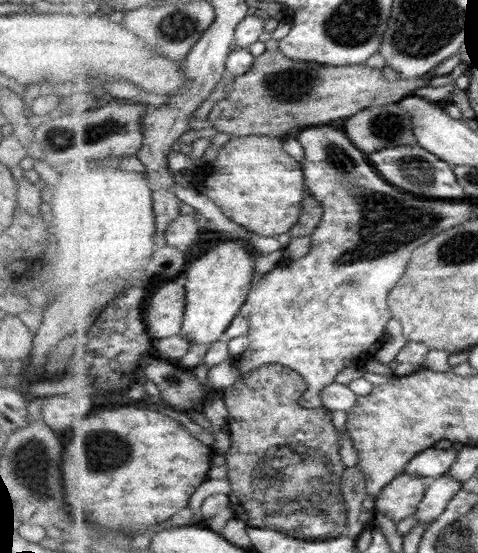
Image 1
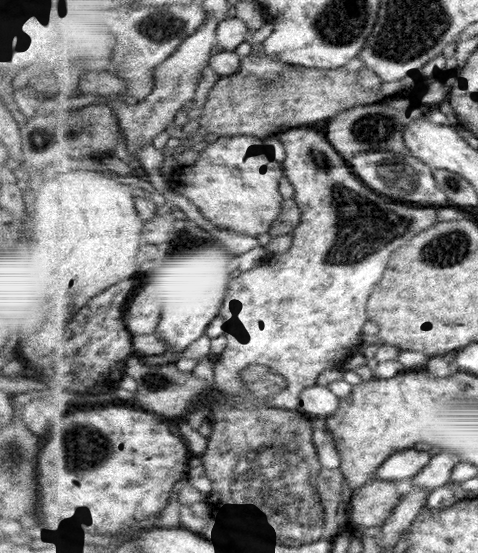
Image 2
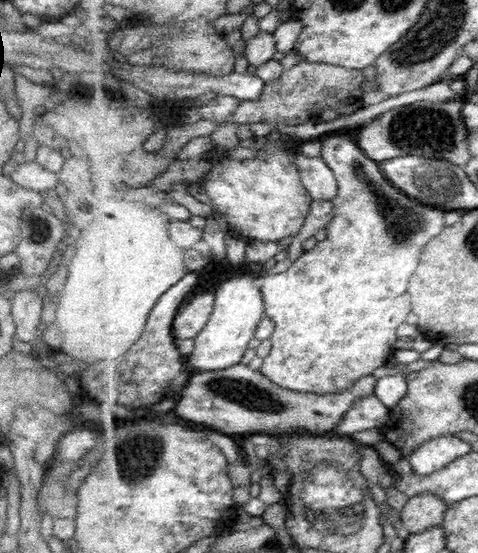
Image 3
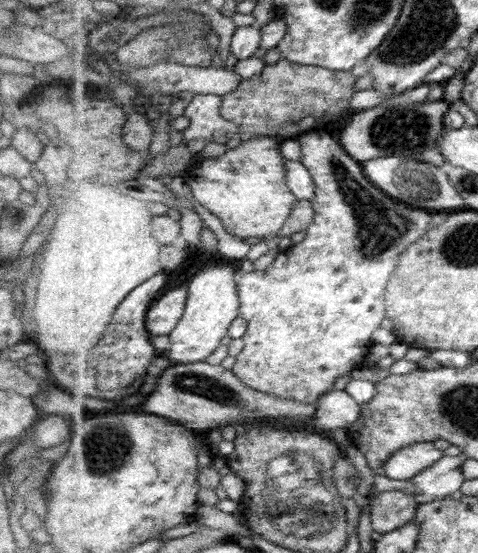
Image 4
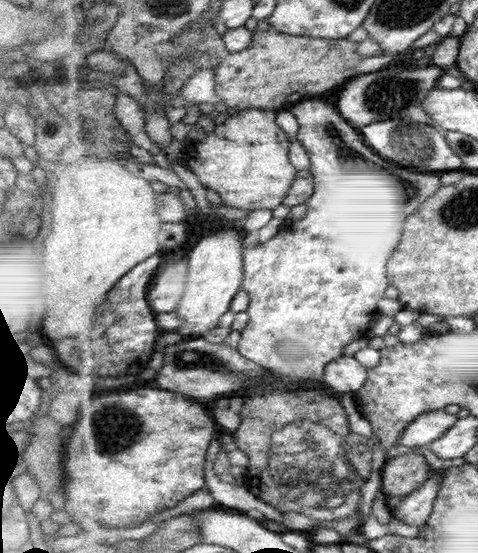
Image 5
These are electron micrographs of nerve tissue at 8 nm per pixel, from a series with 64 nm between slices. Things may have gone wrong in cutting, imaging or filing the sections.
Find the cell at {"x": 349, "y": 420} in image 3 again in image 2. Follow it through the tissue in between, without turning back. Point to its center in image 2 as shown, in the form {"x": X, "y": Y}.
{"x": 316, "y": 402}

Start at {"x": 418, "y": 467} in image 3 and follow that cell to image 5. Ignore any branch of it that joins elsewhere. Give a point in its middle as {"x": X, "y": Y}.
{"x": 425, "y": 430}

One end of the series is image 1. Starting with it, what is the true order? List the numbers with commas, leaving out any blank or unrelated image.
1, 2, 5, 4, 3

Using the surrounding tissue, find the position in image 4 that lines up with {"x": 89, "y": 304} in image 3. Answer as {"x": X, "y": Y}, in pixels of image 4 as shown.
{"x": 63, "y": 295}

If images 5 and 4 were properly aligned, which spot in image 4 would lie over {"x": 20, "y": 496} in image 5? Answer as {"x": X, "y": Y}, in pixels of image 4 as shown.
{"x": 8, "y": 512}

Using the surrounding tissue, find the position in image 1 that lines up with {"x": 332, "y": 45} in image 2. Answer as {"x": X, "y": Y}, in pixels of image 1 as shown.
{"x": 348, "y": 44}

